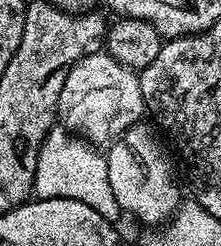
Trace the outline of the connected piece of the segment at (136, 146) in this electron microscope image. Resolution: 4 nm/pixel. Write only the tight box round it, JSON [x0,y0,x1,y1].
[105,121,180,225]

